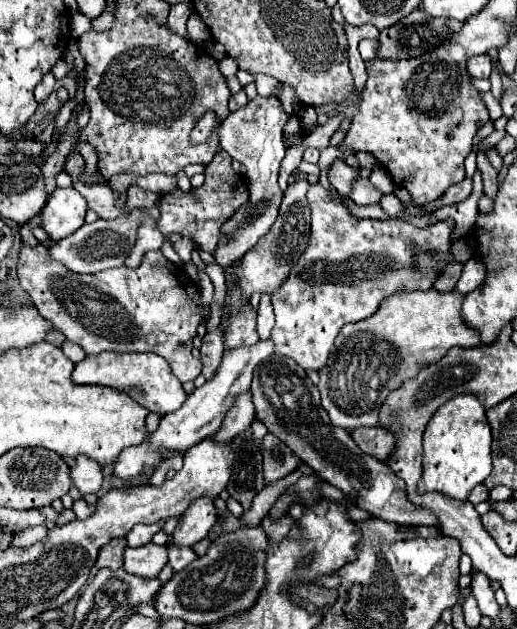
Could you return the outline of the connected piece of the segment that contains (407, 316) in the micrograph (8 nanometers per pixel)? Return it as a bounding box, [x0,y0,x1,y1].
[319,289,479,431]

